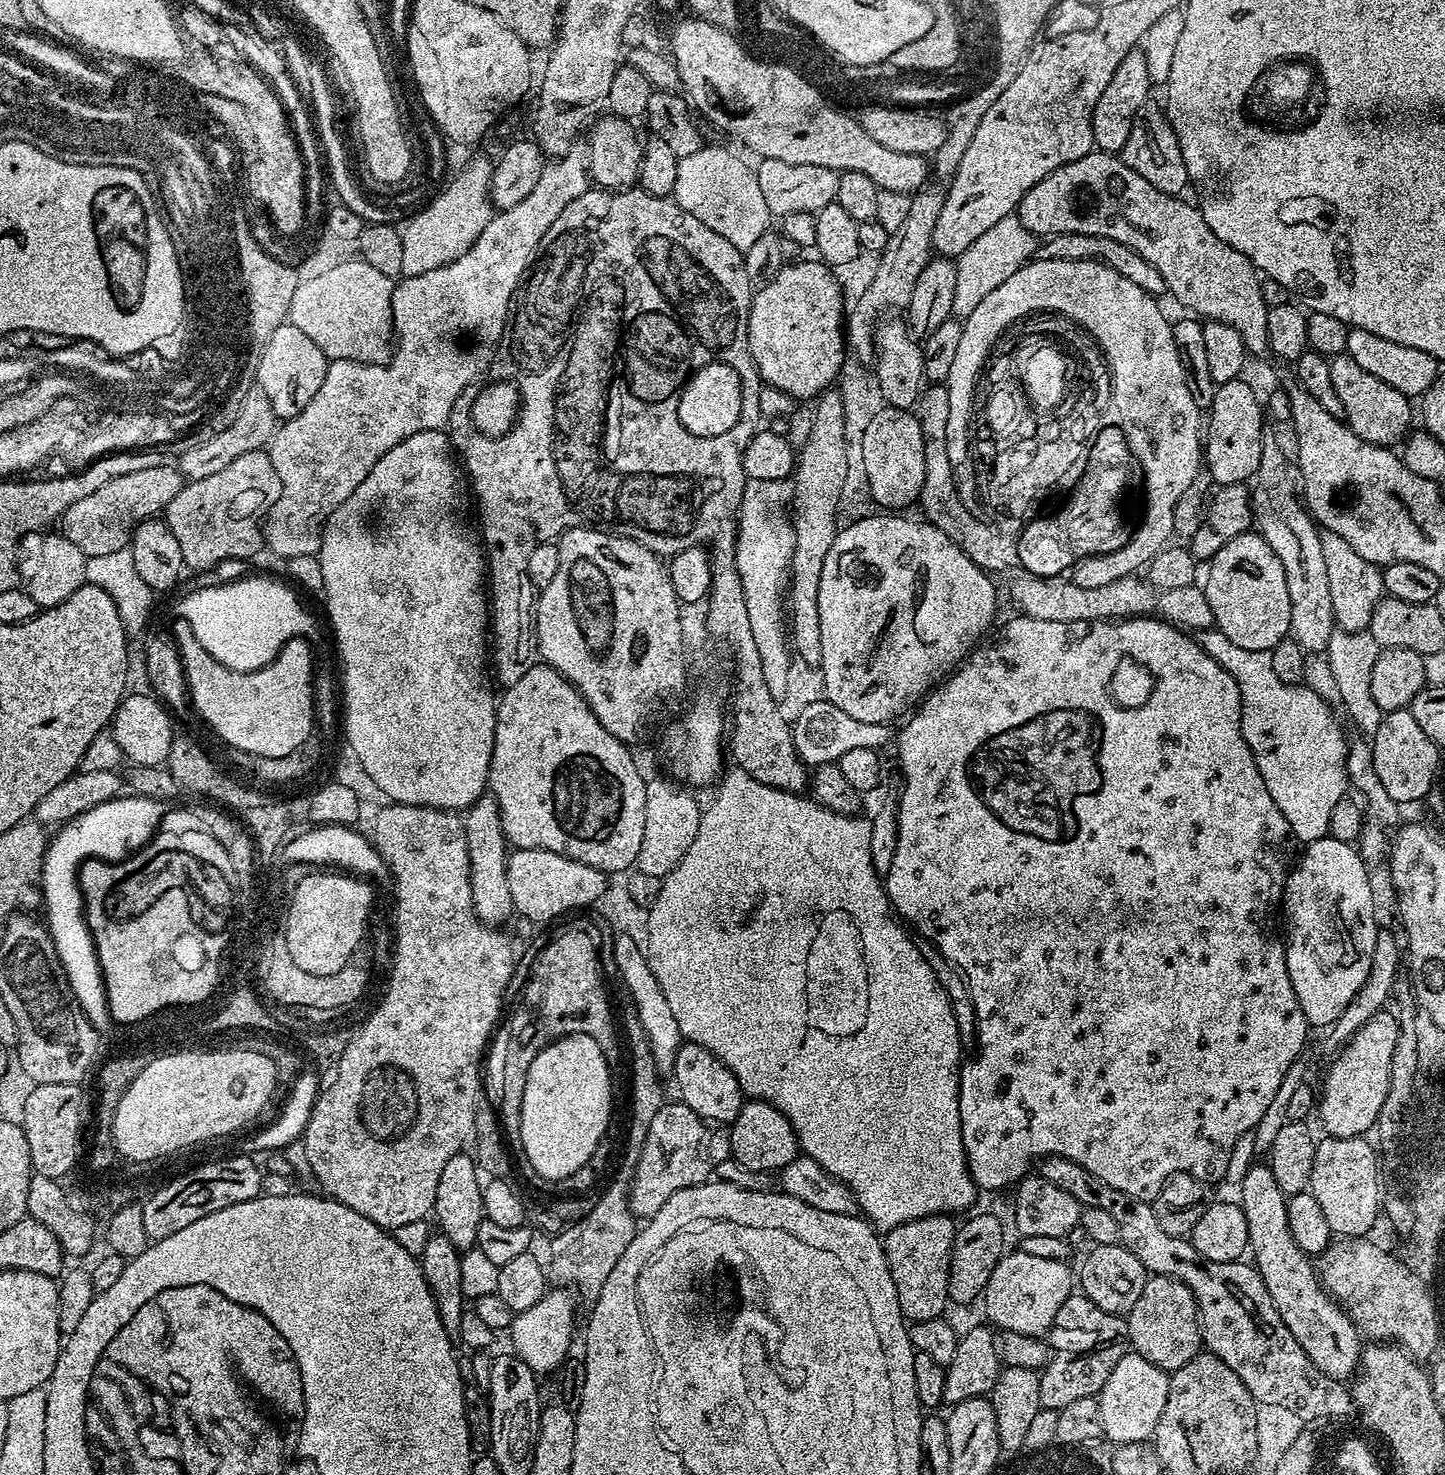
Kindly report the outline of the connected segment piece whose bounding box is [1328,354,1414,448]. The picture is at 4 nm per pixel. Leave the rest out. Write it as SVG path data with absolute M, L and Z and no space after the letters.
M1346 354L1336 355L1328 360L1330 366L1330 383L1333 384L1338 398L1342 401L1343 421L1358 438L1383 448L1399 445L1409 435L1414 416L1413 401L1402 390L1394 390L1382 378L1374 378L1367 370L1362 370L1354 358Z

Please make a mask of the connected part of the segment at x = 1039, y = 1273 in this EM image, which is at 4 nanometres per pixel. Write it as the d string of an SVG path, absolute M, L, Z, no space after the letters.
M1019 1250L1000 1257L990 1282L984 1288L982 1305L997 1329L1026 1336L1043 1337L1051 1328L1062 1302L1074 1292L1074 1272L1063 1260L1034 1258Z

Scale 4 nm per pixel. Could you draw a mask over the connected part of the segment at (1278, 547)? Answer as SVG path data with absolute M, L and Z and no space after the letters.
M1268 422L1263 426L1262 455L1250 491L1255 527L1274 550L1274 554L1277 554L1285 571L1286 590L1290 597L1292 638L1307 653L1323 653L1327 651L1330 638L1336 631L1336 623L1320 530L1303 504L1295 463L1291 455L1287 455L1280 446L1278 436Z

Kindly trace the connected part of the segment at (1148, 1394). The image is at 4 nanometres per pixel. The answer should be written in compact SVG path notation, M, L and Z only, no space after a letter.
M1129 1351L1120 1359L1118 1366L1110 1370L1110 1378L1106 1378L1106 1386L1102 1386L1098 1399L1104 1436L1112 1439L1113 1445L1143 1444L1153 1439L1158 1418L1162 1418L1162 1410L1166 1406L1168 1377L1169 1373L1146 1362L1146 1358L1133 1351Z

